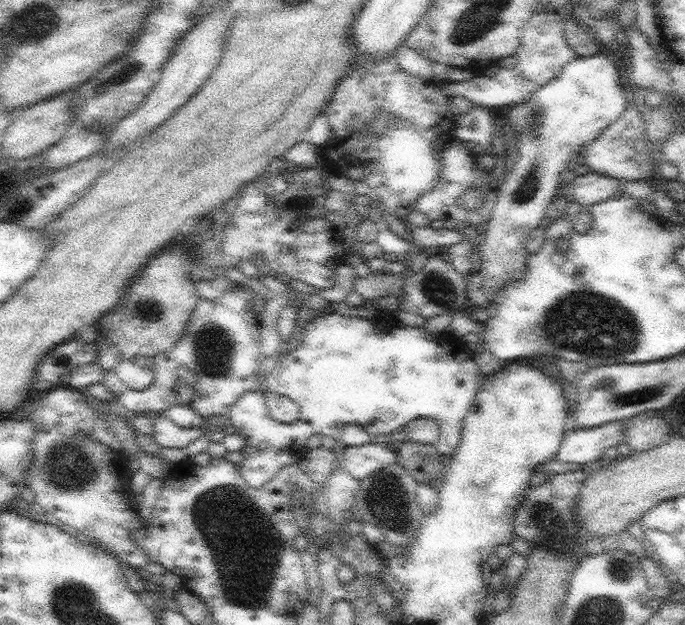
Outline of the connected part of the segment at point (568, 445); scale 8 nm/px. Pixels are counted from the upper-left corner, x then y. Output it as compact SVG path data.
M626 421L610 422L582 430L572 430L569 427L554 459L588 467L590 463L602 458L602 452L606 448L625 442L624 422Z

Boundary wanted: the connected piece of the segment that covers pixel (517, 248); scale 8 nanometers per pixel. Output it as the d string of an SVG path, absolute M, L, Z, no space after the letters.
M600 52L587 57L578 56L572 62L570 62L570 64L567 64L564 67L564 72L562 72L558 78L551 80L546 86L543 86L538 92L534 93L530 100L524 101L518 105L514 105L508 114L504 116L504 118L508 118L508 122L514 126L514 132L516 132L518 138L517 146L520 153L518 154L519 158L518 162L516 162L516 166L514 166L514 170L512 170L510 173L507 173L505 181L501 183L497 203L492 211L492 218L483 228L485 237L478 246L479 256L482 260L482 263L479 271L475 271L467 281L466 305L470 305L470 308L474 308L474 310L476 310L476 308L493 309L494 297L499 293L499 290L502 290L503 286L507 284L507 282L511 282L511 280L520 280L521 278L524 278L527 258L530 256L530 253L527 249L528 237L533 230L536 230L536 227L540 226L540 222L542 222L542 220L544 220L544 218L550 214L550 207L548 205L555 199L557 188L561 185L562 179L560 178L560 174L568 170L569 162L579 156L580 149L583 146L590 144L607 126L610 126L612 122L614 122L617 118L620 118L620 115L626 110L629 101L628 94L624 92L624 84L626 84L626 81L620 74L620 68L618 68L616 62L612 60L612 56L607 56Z

